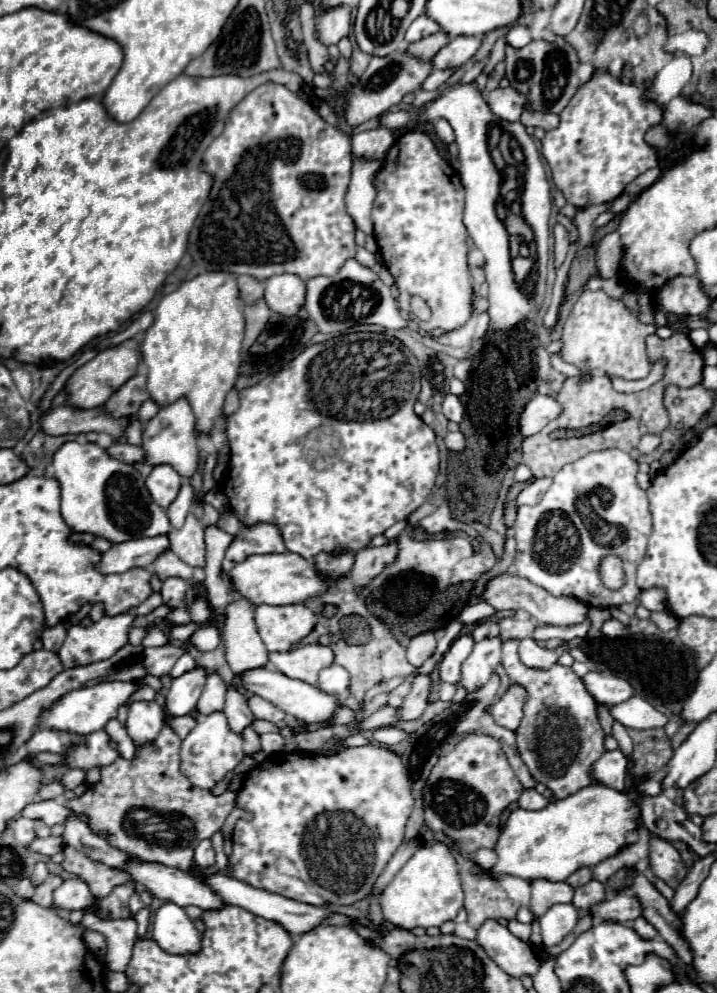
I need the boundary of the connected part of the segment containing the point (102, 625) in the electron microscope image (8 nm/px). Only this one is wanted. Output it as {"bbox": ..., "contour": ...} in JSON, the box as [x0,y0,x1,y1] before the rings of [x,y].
{"bbox":[62,613,134,667],"contour":[[[120,613],[114,617],[104,615],[100,621],[84,627],[72,625],[62,645],[62,665],[78,667],[108,659],[128,643],[128,629],[134,617]]]}

